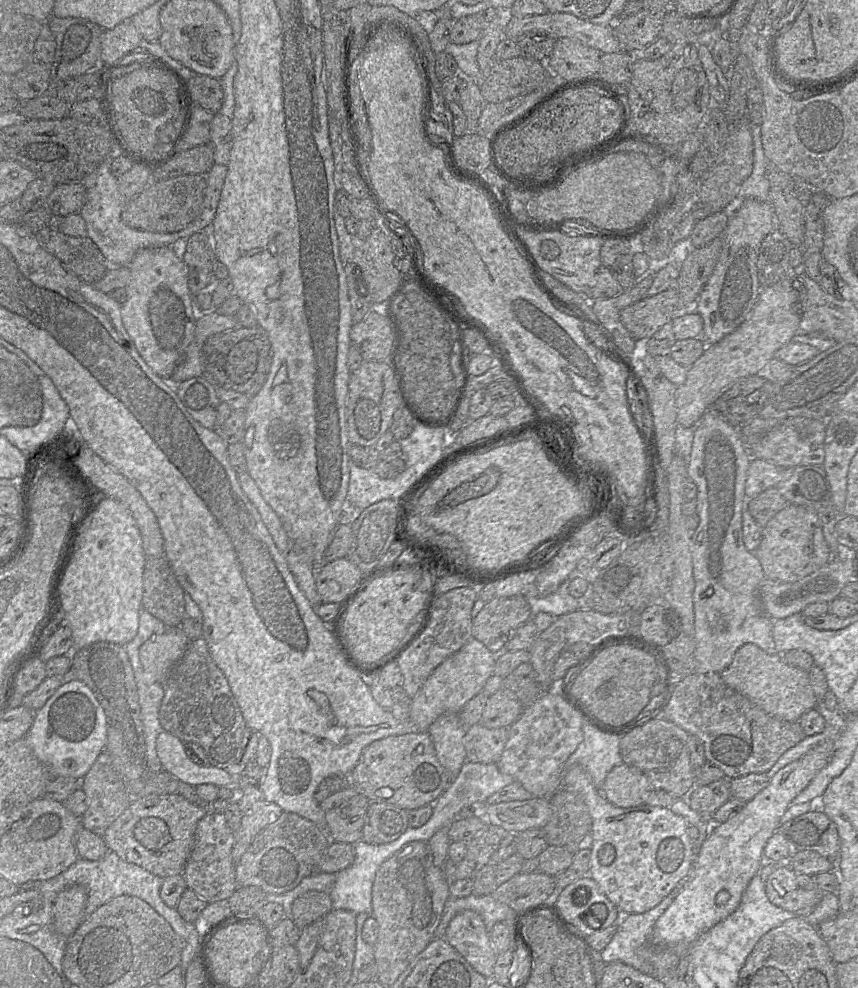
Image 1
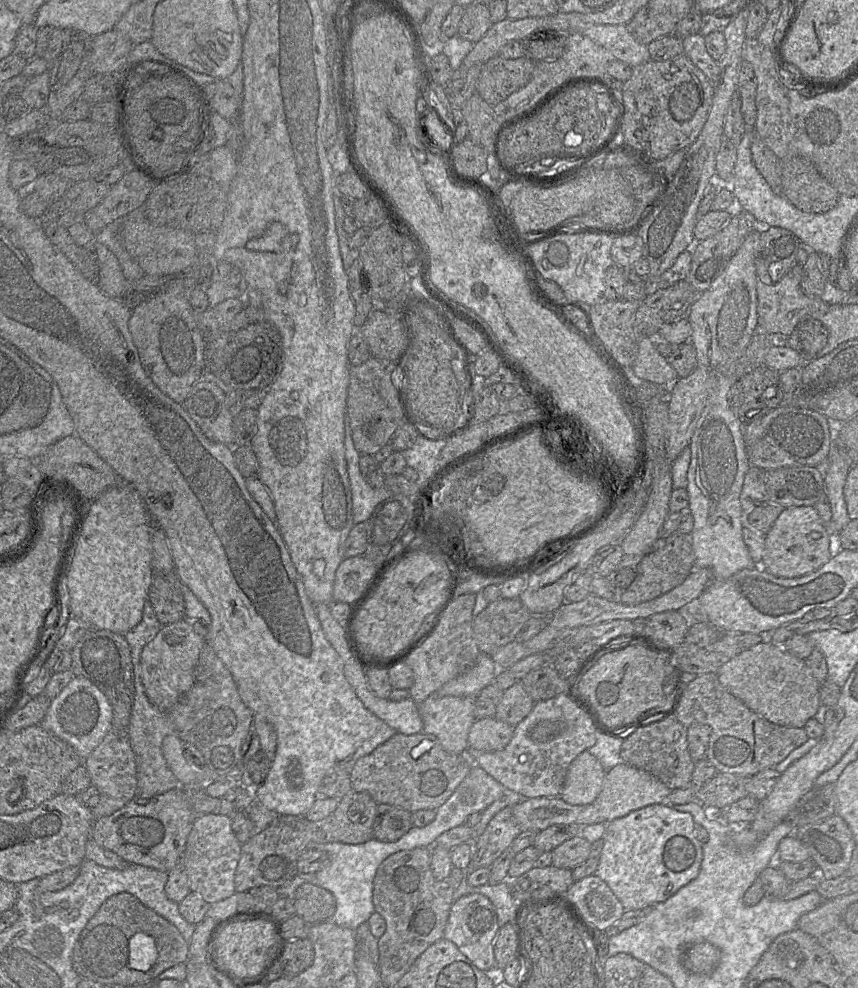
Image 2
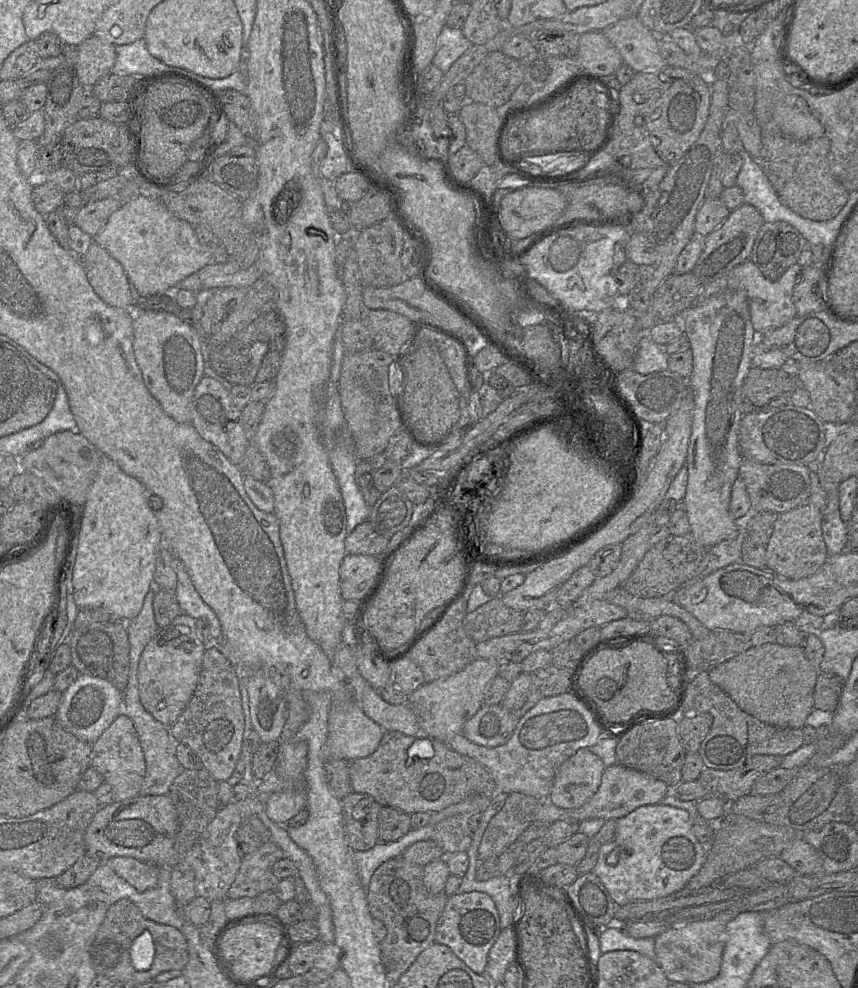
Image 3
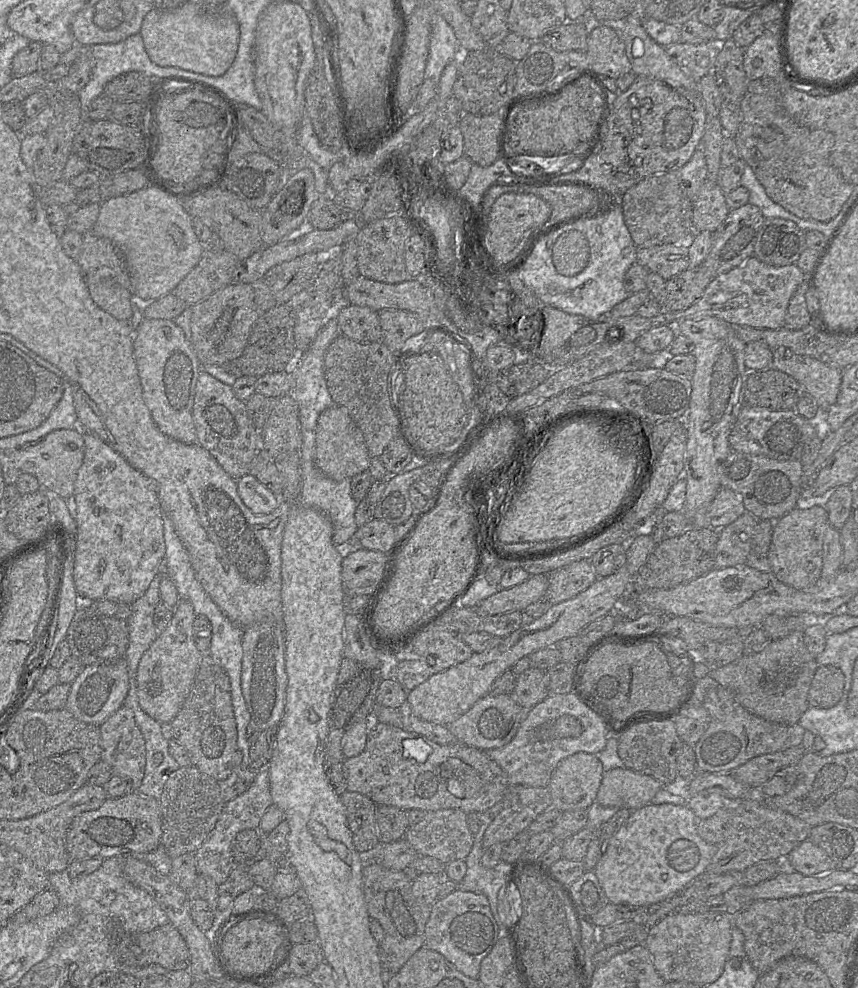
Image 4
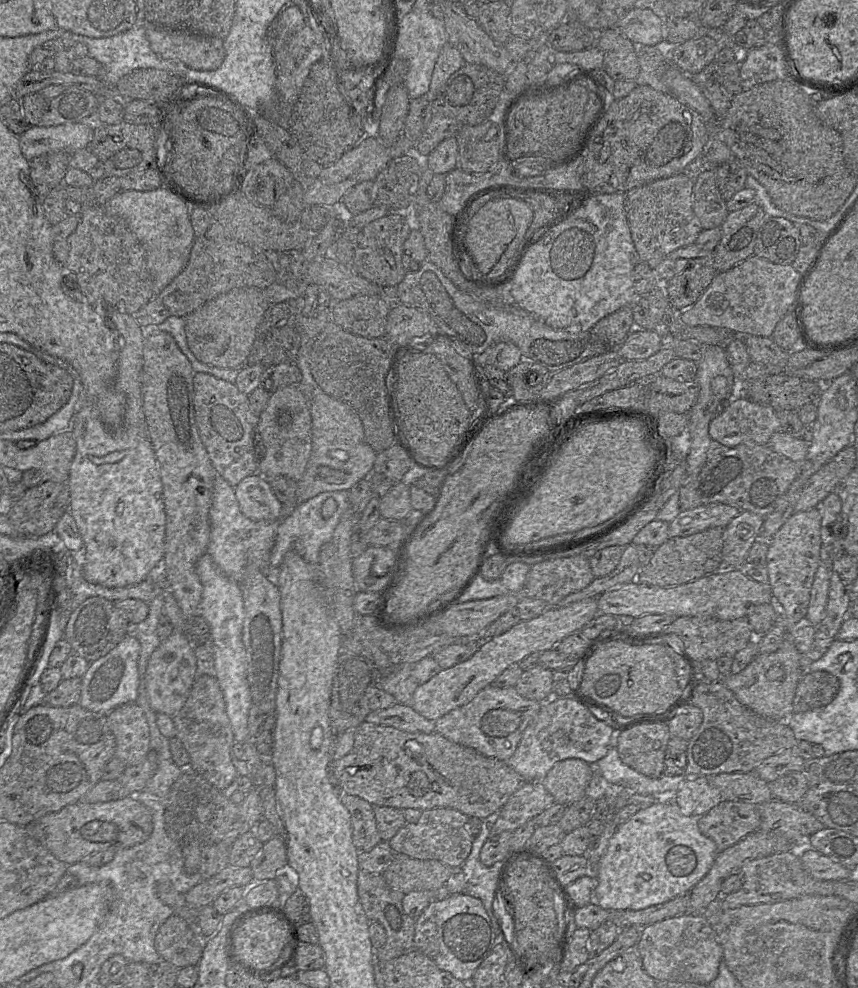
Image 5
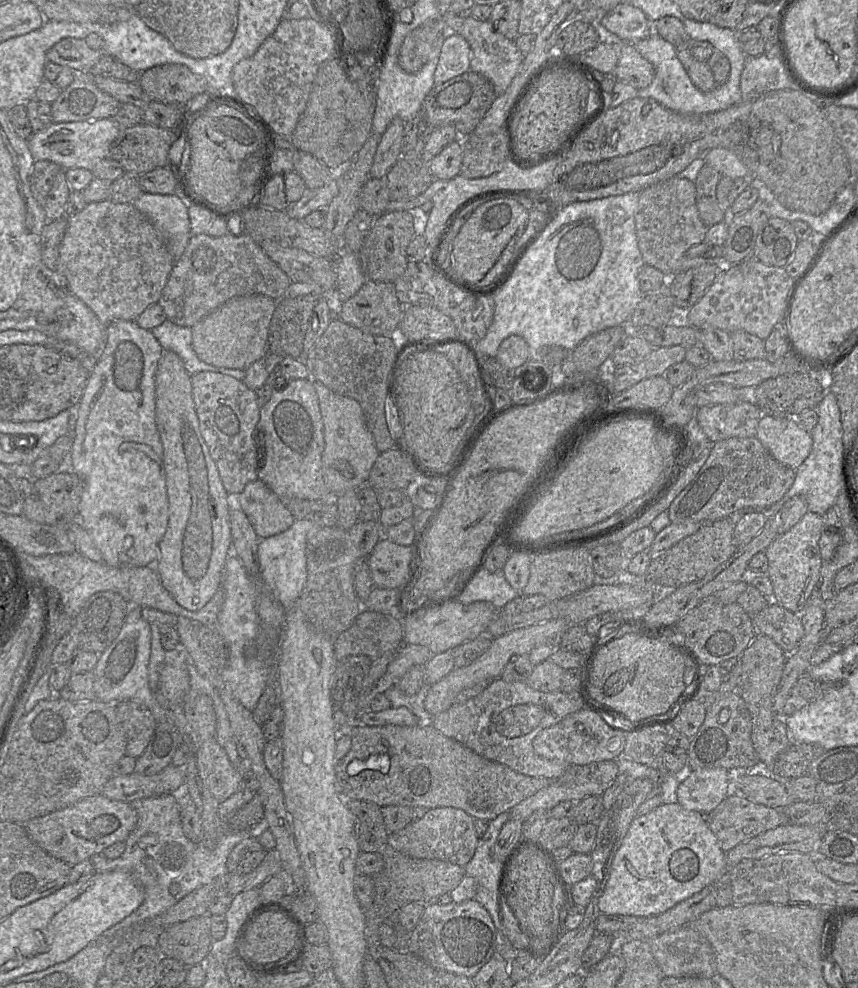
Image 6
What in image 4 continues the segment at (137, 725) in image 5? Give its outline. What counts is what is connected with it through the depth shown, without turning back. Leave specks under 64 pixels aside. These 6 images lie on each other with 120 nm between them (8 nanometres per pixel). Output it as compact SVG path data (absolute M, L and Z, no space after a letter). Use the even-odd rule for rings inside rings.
M121 706L100 725L101 761L107 763L113 776L119 776L131 783L137 790L142 783L146 766L146 747L143 735L136 724L134 713Z

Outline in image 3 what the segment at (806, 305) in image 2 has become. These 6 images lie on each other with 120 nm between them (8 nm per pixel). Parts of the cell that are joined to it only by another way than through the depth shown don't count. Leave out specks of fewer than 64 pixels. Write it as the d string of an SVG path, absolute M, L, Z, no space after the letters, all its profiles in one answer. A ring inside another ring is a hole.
M747 259L722 277L702 285L702 290L696 298L696 302L704 302L709 297L723 290L742 291L747 300L750 319L754 330L757 333L764 333L770 329L782 327L796 317L792 292L800 278L802 269L803 268L795 262L779 279L771 281L762 274L750 259Z

